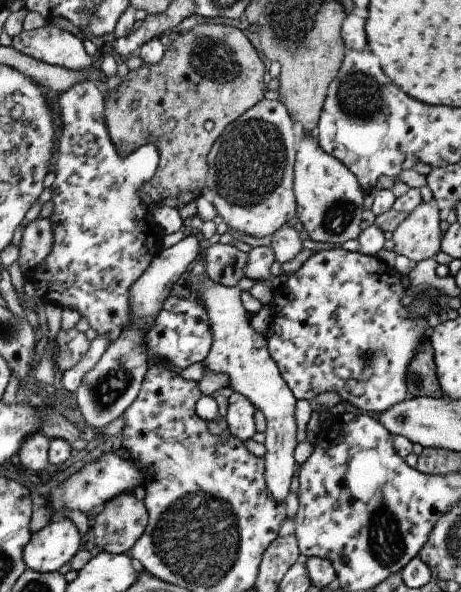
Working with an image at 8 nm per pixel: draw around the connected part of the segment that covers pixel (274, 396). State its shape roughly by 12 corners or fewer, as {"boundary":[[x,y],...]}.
{"boundary":[[186,286],[208,316],[201,364],[266,418],[264,479],[283,502],[295,474],[296,398],[250,325],[240,290]]}

